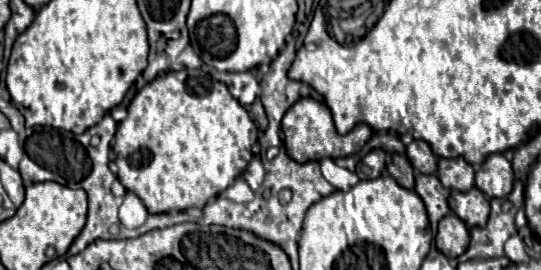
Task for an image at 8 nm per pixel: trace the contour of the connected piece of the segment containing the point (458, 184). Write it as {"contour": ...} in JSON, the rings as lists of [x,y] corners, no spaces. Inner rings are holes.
{"contour":[[[440,158],[436,176],[444,188],[450,190],[470,190],[474,186],[474,168],[462,158]]]}

